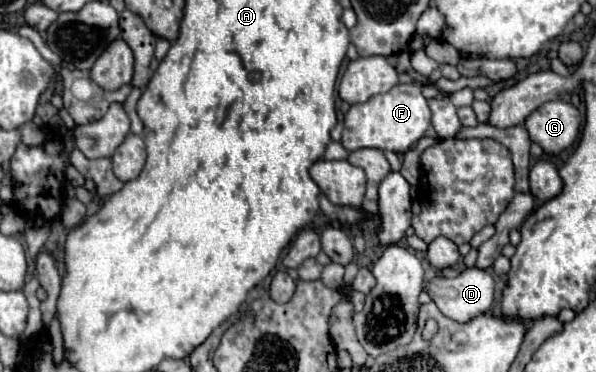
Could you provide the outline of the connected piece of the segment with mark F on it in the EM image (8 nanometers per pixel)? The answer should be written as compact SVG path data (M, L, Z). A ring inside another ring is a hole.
M399 83L383 95L375 95L365 103L355 103L345 115L345 129L341 145L351 153L363 147L375 147L381 151L407 153L427 131L431 111L427 99L421 95L419 85Z

